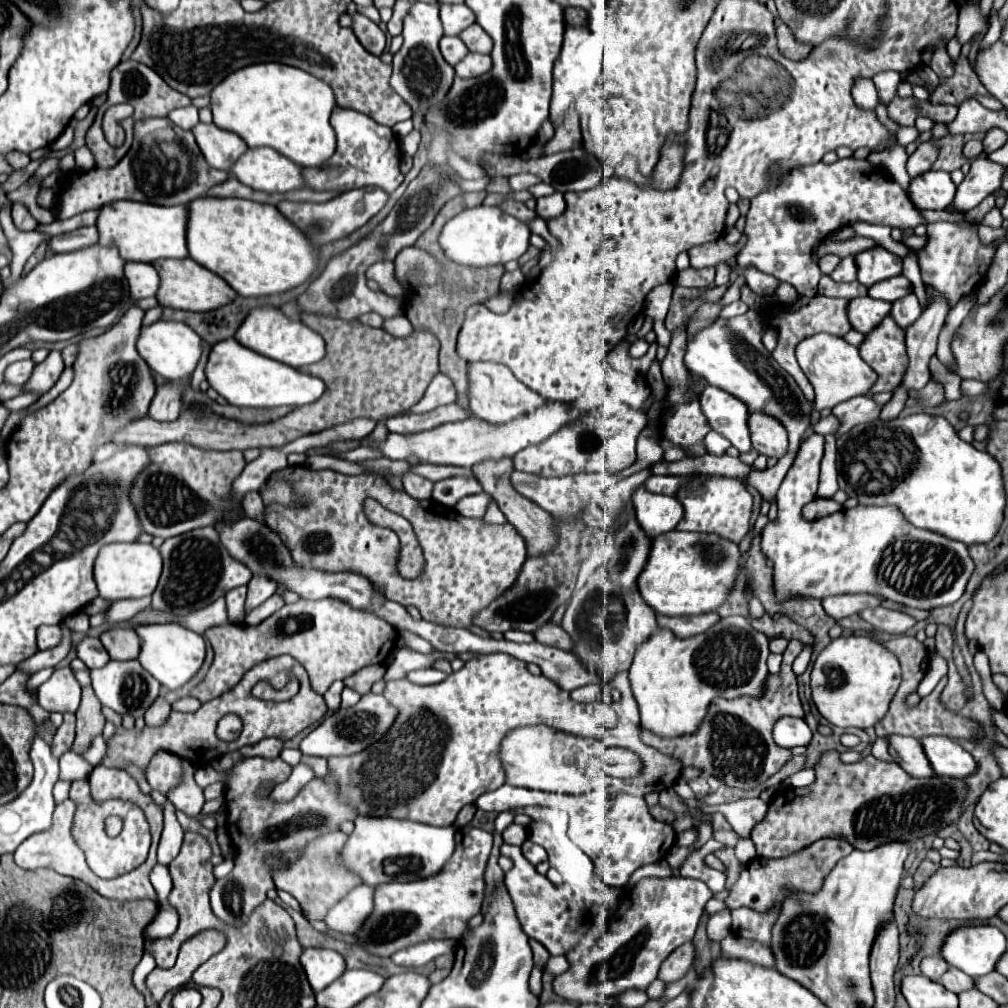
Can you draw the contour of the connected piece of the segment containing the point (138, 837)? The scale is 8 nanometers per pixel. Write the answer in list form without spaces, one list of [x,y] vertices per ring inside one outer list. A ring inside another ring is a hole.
[[[88,779],[72,781],[70,787],[70,799],[76,803],[76,815],[74,815],[74,825],[72,825],[72,837],[78,843],[78,847],[84,851],[86,861],[90,869],[102,877],[102,879],[114,879],[118,875],[124,875],[138,865],[146,861],[148,847],[150,847],[150,831],[148,831],[148,821],[142,813],[142,809],[124,799],[106,799],[106,801],[94,801],[90,795],[90,785]],[[108,815],[118,815],[124,821],[124,829],[118,837],[108,837],[104,833],[104,819]]]

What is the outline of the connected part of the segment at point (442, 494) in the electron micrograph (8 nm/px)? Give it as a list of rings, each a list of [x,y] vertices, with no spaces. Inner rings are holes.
[[[450,477],[450,479],[444,479],[444,481],[438,481],[432,489],[432,499],[442,503],[442,505],[448,505],[448,507],[454,507],[462,497],[466,495],[472,495],[472,493],[478,493],[482,491],[480,483],[476,479],[466,479],[466,477]]]

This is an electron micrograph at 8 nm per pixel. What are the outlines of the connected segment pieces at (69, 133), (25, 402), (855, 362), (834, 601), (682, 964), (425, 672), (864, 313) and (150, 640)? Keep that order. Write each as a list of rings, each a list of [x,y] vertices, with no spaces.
[[[66,127],[64,129],[64,133],[50,145],[50,149],[54,149],[54,151],[58,151],[58,149],[66,149],[66,147],[70,147],[70,143],[74,141],[74,127]]]
[[[18,395],[18,397],[14,397],[14,399],[4,401],[4,405],[8,407],[8,411],[20,411],[20,409],[32,405],[36,399],[38,399],[38,395]]]
[[[818,333],[812,337],[806,337],[796,347],[796,359],[808,381],[812,383],[816,391],[816,409],[832,409],[840,401],[848,401],[854,395],[866,395],[868,389],[874,385],[874,371],[866,367],[862,357],[858,355],[858,347],[848,345],[842,337],[830,335],[830,333]]]
[[[836,595],[836,597],[826,597],[822,599],[822,607],[826,611],[826,615],[830,615],[832,619],[844,619],[850,617],[866,607],[878,607],[880,599],[876,599],[874,595]]]
[[[684,943],[682,947],[678,947],[660,967],[658,979],[664,981],[664,985],[674,983],[678,979],[682,979],[686,975],[686,971],[692,967],[694,961],[694,945],[692,943]]]
[[[420,669],[420,671],[410,671],[406,675],[406,679],[410,679],[412,683],[418,683],[418,685],[434,685],[434,683],[446,679],[446,673],[442,673],[438,669]]]
[[[856,297],[848,303],[846,313],[852,329],[866,335],[874,327],[878,327],[878,323],[890,313],[890,307],[890,303],[882,303],[870,297]]]
[[[176,623],[140,625],[136,627],[136,633],[140,637],[138,661],[166,689],[180,689],[184,683],[188,683],[196,675],[196,671],[204,663],[204,655],[206,655],[204,637],[182,625],[176,625]]]

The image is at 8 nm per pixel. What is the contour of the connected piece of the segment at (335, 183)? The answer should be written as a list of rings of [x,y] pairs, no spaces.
[[[336,107],[332,111],[330,123],[338,137],[336,153],[322,167],[314,169],[302,167],[304,187],[310,187],[314,191],[334,191],[334,193],[344,193],[362,187],[378,187],[386,193],[392,193],[404,181],[404,175],[400,171],[400,159],[402,159],[400,141],[392,133],[392,129],[374,123],[360,111],[344,107]]]

